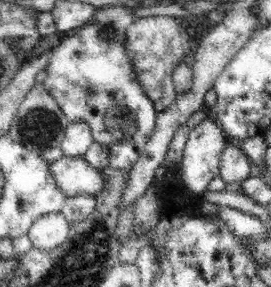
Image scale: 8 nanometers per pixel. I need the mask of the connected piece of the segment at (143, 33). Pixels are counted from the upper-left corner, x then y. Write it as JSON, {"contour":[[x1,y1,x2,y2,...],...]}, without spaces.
{"contour":[[147,16,138,19,129,28,125,53,129,56,142,90,145,90,145,94,151,99,158,113,167,110,173,104,178,94,172,78,174,69,179,62,184,62,185,56,191,53,193,47,187,27,173,16]]}

